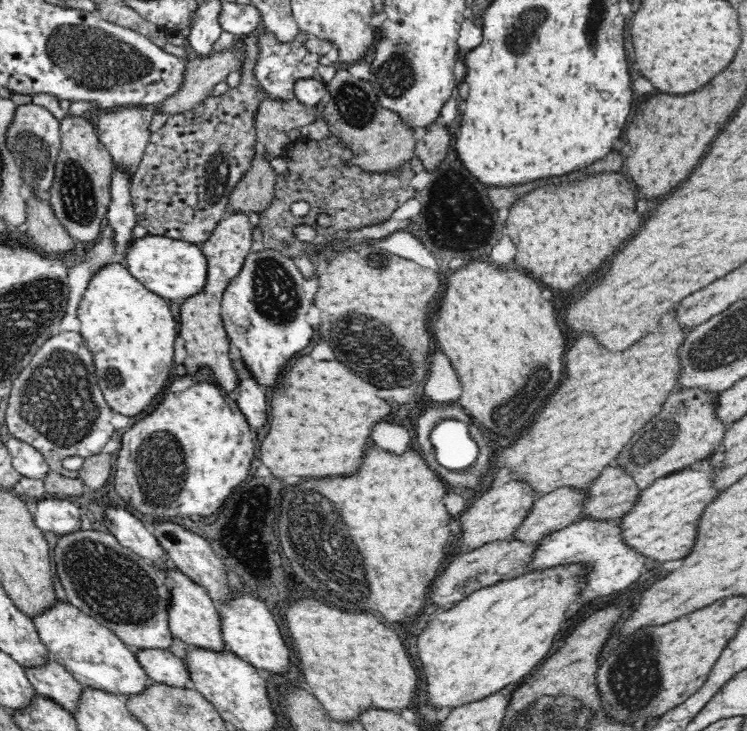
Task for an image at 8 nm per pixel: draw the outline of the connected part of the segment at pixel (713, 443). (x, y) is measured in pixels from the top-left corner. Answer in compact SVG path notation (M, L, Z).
M682 388L670 393L656 418L648 421L641 434L634 433L612 465L621 466L644 490L657 478L678 472L709 457L722 442L725 426L717 419L718 392L701 388Z

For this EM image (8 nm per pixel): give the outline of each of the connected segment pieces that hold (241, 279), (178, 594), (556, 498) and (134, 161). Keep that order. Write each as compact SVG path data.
M265 248L262 252L250 252L246 256L242 270L229 282L223 294L221 317L230 344L262 386L274 386L280 374L286 370L286 364L312 342L314 328L306 322L312 303L304 297L306 292L302 284L305 282L294 260L283 256L282 252Z
M170 564L165 570L166 585L170 593L170 604L168 609L169 629L172 636L180 638L189 646L212 651L226 649L222 640L221 615L217 611L216 603L210 598L207 590L186 576L182 571Z
M560 487L534 501L532 510L512 537L520 542L537 543L542 538L562 530L583 514L583 502L587 487Z
M124 105L100 113L98 124L95 126L98 139L106 147L107 152L111 154L113 165L118 166L118 169L128 171L130 180L136 172L148 144L151 135L148 128L150 128L150 121L154 114L154 108L128 107L128 105Z

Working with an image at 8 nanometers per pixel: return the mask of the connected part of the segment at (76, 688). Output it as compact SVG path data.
M56 661L24 669L38 695L52 699L72 714L76 712L84 686L69 670Z

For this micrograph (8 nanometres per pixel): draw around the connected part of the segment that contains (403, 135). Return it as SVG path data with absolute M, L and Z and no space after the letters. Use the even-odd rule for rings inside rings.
M337 68L337 73L328 83L328 94L323 116L330 134L338 137L354 153L351 164L358 165L367 173L390 176L415 156L416 130L400 120L398 113L380 105L369 80L360 80L348 69Z

